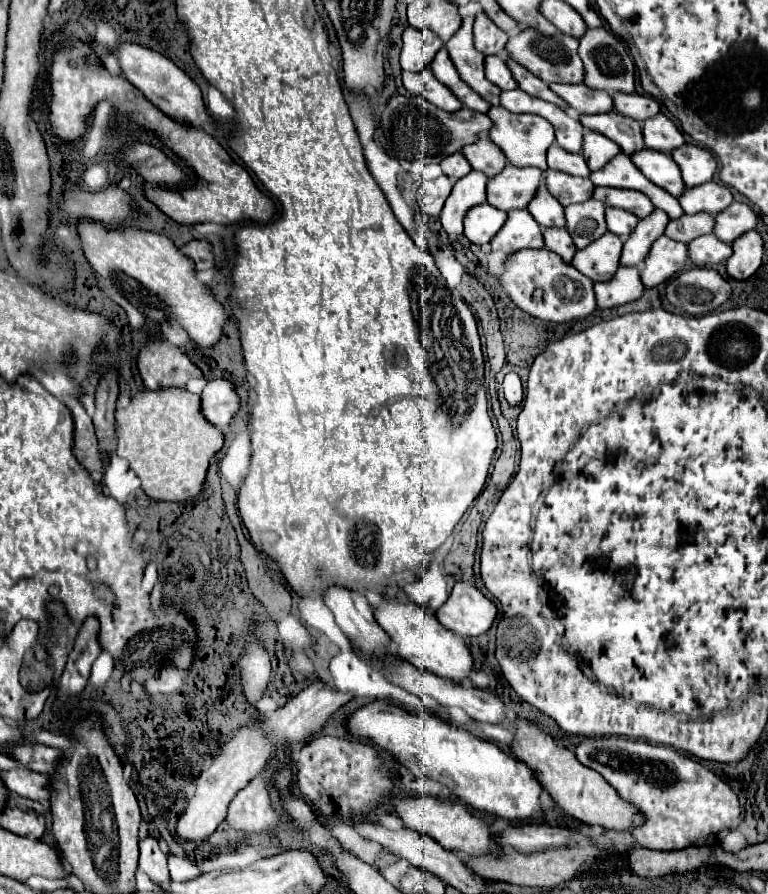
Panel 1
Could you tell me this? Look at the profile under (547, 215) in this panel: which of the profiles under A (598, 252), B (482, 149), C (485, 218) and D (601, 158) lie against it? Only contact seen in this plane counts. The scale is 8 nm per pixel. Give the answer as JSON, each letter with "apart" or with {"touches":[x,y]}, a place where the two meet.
{"A":"apart","B":"apart","C":"apart","D":"apart"}

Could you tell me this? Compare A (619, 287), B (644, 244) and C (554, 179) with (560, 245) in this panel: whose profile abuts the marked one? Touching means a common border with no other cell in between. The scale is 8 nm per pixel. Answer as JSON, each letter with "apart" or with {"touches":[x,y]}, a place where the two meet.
{"A":"apart","B":"apart","C":"apart"}

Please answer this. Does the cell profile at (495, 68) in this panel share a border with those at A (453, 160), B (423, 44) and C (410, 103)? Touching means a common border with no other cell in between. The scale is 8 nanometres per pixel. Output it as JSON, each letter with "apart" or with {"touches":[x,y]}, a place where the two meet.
{"A":"apart","B":"apart","C":"apart"}

